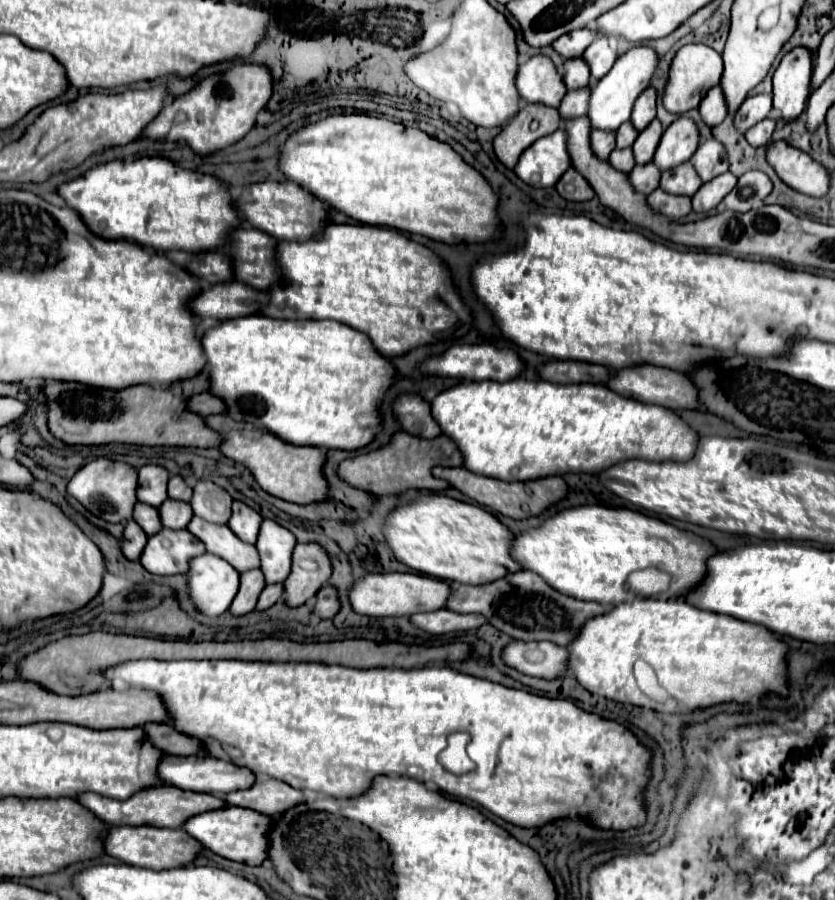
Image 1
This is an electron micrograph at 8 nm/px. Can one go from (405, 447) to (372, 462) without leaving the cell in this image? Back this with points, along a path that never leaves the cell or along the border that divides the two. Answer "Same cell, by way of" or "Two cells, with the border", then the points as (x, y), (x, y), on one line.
Same cell, by way of (388, 454)

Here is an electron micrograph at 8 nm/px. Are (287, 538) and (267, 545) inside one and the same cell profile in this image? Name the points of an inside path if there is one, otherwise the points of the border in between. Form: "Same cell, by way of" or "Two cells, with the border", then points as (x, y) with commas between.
Same cell, by way of (270, 543)

